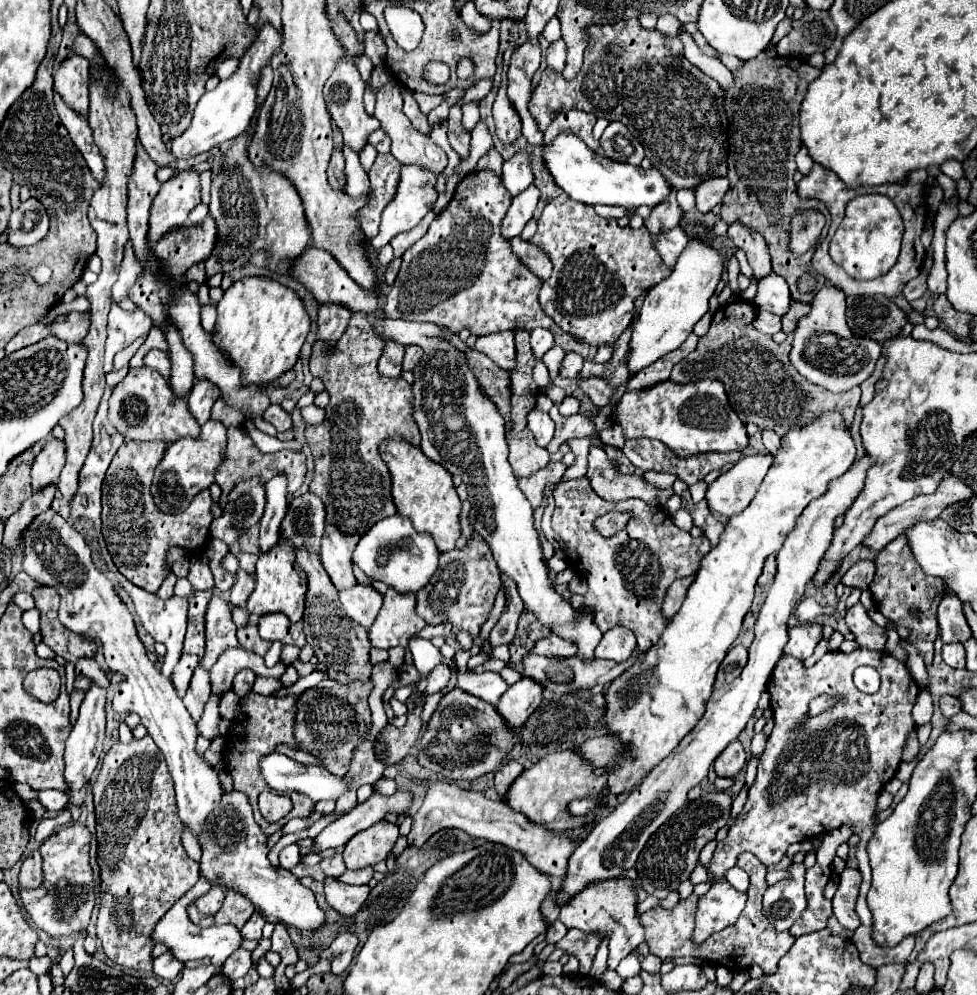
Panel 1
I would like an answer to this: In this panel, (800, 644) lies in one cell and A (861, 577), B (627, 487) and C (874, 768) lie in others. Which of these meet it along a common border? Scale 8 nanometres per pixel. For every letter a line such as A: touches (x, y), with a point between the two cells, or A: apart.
A: apart
B: apart
C: touches (793, 656)

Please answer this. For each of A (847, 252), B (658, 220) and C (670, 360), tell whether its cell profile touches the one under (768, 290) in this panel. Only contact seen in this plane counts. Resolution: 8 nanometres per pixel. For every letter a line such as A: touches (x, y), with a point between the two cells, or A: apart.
A: apart
B: apart
C: apart

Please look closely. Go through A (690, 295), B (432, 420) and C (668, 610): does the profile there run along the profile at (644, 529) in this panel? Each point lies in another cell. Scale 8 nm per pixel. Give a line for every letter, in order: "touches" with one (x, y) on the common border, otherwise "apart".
A: apart
B: touches (593, 618)
C: touches (666, 592)

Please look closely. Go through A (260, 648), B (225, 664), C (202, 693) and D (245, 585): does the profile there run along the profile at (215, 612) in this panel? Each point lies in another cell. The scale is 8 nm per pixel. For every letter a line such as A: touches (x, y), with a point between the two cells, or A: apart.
A: touches (236, 637)
B: touches (220, 654)
C: touches (203, 667)
D: touches (229, 601)

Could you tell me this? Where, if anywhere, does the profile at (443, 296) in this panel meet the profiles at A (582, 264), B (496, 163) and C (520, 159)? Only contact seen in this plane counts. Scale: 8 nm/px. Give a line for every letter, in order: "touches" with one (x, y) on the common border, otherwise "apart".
A: touches (546, 312)
B: touches (490, 171)
C: touches (505, 188)

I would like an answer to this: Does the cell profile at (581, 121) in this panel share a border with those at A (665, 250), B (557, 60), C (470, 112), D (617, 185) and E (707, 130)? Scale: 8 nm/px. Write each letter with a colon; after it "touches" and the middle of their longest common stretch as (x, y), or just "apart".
A: apart
B: apart
C: apart
D: touches (574, 135)
E: touches (571, 109)

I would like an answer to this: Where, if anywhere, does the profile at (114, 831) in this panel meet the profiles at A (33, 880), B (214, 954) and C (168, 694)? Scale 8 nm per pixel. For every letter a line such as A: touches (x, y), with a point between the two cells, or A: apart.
A: apart
B: touches (168, 910)
C: touches (171, 778)

